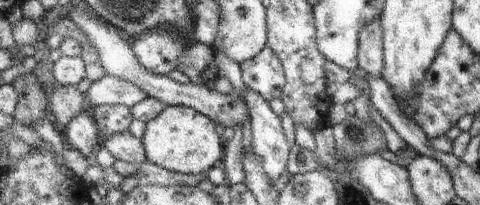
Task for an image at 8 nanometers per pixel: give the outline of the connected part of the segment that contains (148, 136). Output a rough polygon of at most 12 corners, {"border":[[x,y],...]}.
{"border":[[182,105],[145,123],[147,160],[197,175],[222,160],[215,122]]}

